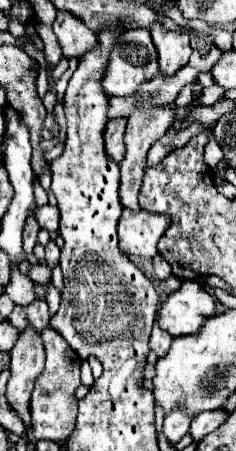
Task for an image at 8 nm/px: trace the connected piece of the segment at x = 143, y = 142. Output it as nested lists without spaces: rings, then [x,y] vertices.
[[[170,104],[166,106],[134,106],[134,114],[130,114],[128,118],[128,128],[126,128],[126,156],[120,162],[120,202],[122,206],[132,208],[134,212],[140,210],[138,206],[138,190],[142,186],[142,174],[144,174],[144,166],[146,166],[146,154],[150,150],[150,146],[160,140],[166,134],[166,128],[170,126],[174,116],[174,108]]]

